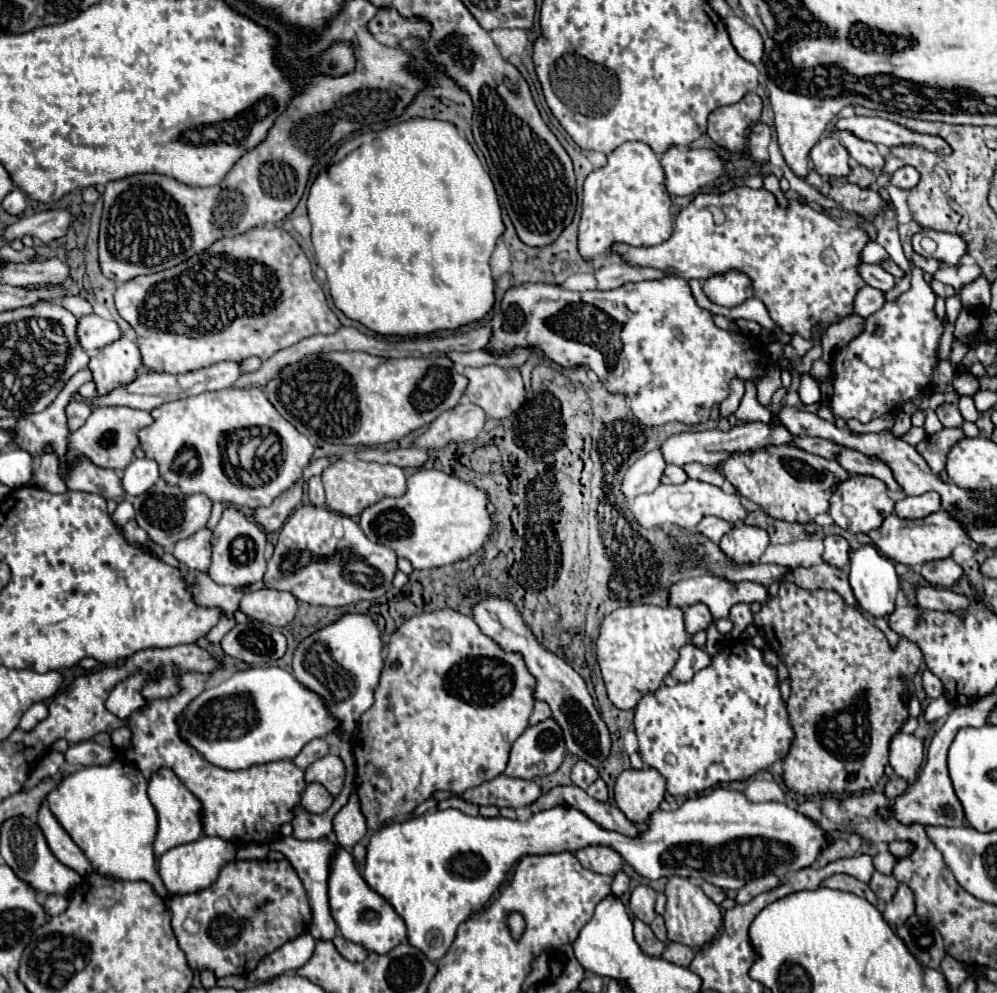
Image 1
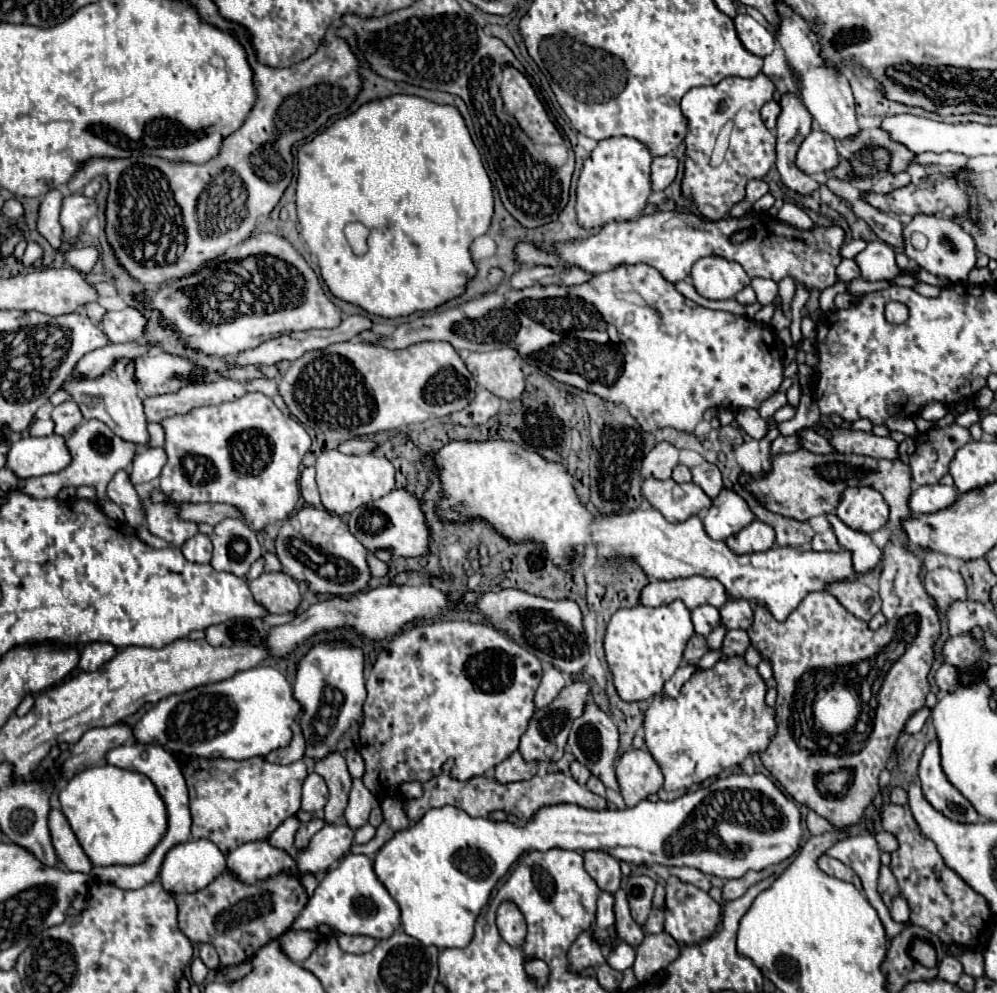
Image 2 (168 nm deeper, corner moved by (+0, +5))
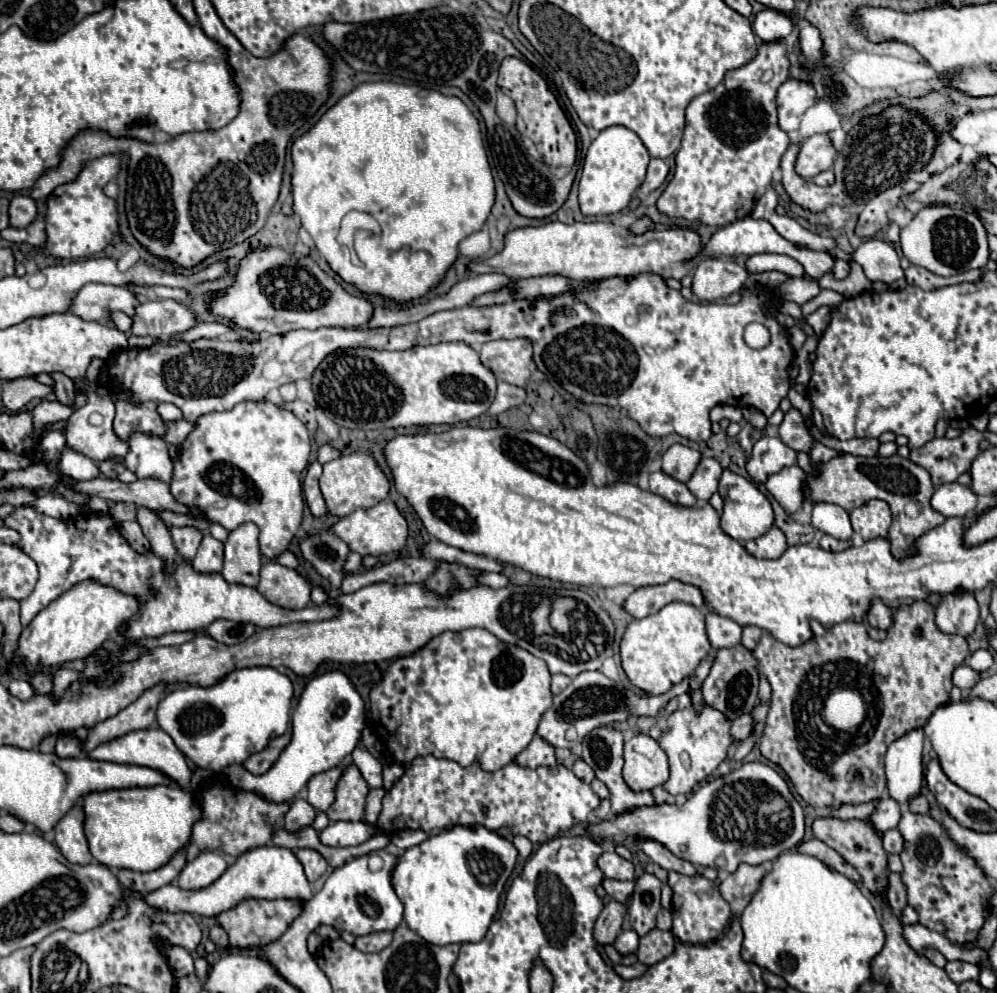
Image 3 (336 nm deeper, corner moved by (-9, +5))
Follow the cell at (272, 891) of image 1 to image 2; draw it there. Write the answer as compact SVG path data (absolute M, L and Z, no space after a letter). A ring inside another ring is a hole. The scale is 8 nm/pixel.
M225 871L205 889L191 895L175 895L175 901L179 907L179 929L191 941L215 945L221 965L227 967L251 961L263 945L281 937L307 905L307 893L301 881L293 875L283 873L273 879L247 885Z

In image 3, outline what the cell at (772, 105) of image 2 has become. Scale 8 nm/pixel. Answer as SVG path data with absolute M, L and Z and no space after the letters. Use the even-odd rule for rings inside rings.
M788 79L778 89L778 125L790 133L800 127L800 119L808 107L816 103L816 91L810 83Z

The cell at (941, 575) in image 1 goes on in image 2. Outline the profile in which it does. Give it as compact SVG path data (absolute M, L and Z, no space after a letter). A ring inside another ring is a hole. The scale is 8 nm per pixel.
M937 567L937 569L929 571L925 577L925 589L935 599L935 607L943 615L947 613L947 605L951 605L951 601L967 599L965 583L963 583L961 575L947 567Z

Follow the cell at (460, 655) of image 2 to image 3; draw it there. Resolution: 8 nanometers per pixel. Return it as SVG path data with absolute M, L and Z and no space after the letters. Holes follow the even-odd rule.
M464 629L464 631L444 631L436 637L432 637L422 649L418 649L416 653L412 655L406 655L406 657L398 657L394 659L388 669L384 671L382 679L372 687L370 691L370 719L372 719L372 725L376 727L374 731L378 733L378 739L380 743L384 745L384 755L388 751L388 759L402 765L402 767L408 767L418 755L428 755L428 753L434 753L436 757L446 757L446 759L452 759L456 763L460 763L462 767L468 767L472 763L480 763L480 767L484 771L496 771L496 769L502 769L504 765L512 763L514 757L532 741L532 737L536 735L536 727L540 723L540 717L548 711L548 707L552 705L552 693L550 693L550 671L546 667L546 663L538 657L534 657L532 653L528 653L526 649L522 647L516 647L516 645L510 645L510 643L504 643L500 641L496 635L492 635L490 631L486 629Z

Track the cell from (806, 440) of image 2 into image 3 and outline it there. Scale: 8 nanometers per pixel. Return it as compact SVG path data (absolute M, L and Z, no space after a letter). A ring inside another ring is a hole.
M792 407L784 415L784 421L780 425L780 439L788 447L792 447L794 451L804 451L804 453L810 453L814 443L816 443L812 433L810 433L810 429L806 427L804 415L796 407Z

